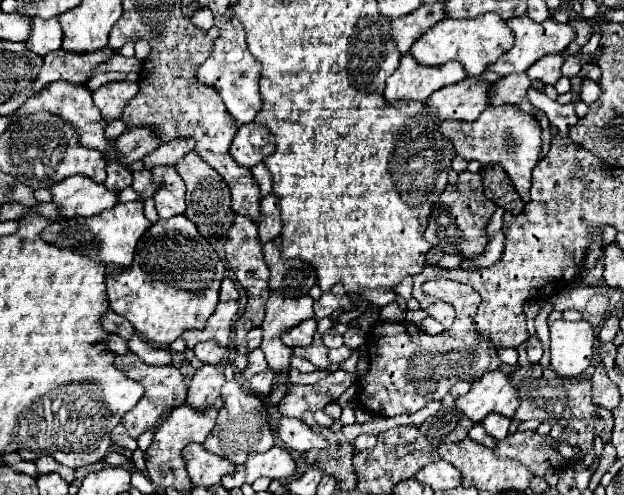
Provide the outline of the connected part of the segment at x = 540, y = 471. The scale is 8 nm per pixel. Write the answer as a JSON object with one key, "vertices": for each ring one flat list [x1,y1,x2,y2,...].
{"vertices":[[475,424,471,430,469,430,469,438,487,446,487,448,493,448,493,454,497,458,515,458,519,460,525,468,529,468,535,476,543,476,547,472,547,468,553,468,553,470,561,470,565,466,571,466,571,460,575,460,575,450,569,446,569,444,563,444,555,438,551,438,549,434,547,436,539,436,537,432,515,432,515,434,509,434,505,440,497,442,495,438,491,438,485,428,481,424]]}

